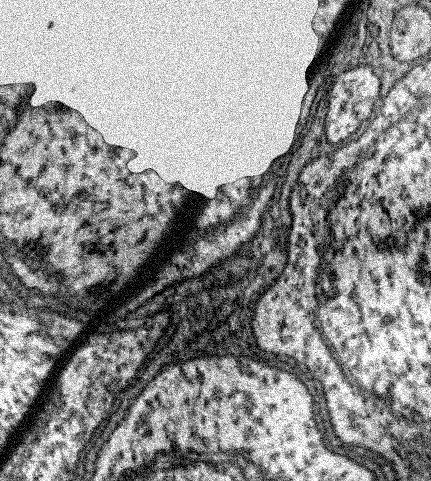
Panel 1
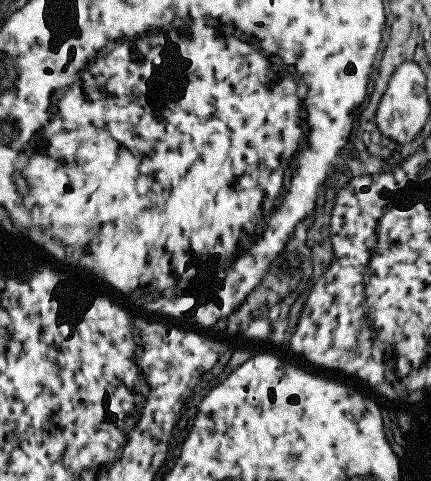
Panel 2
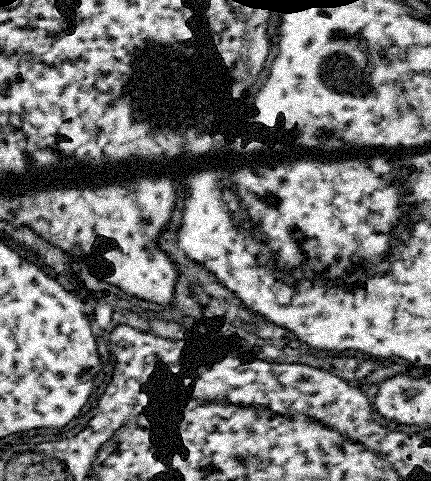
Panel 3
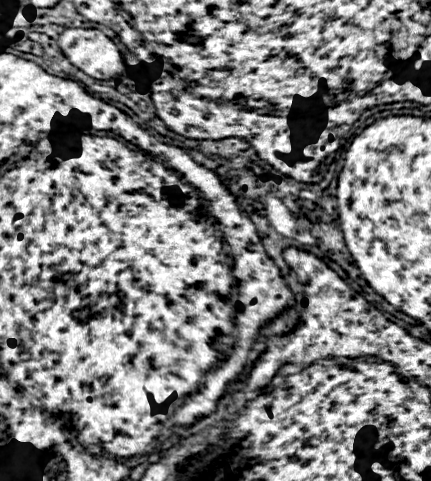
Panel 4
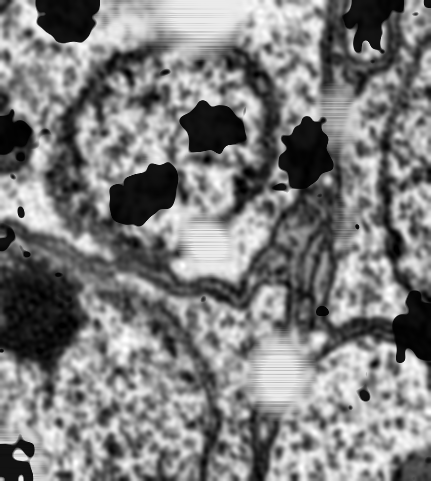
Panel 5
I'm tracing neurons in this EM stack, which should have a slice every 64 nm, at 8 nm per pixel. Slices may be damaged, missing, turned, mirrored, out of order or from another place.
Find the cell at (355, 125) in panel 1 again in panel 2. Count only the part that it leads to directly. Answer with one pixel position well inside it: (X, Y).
(403, 113)

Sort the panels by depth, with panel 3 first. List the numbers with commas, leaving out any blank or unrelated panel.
3, 5, 2, 4, 1

